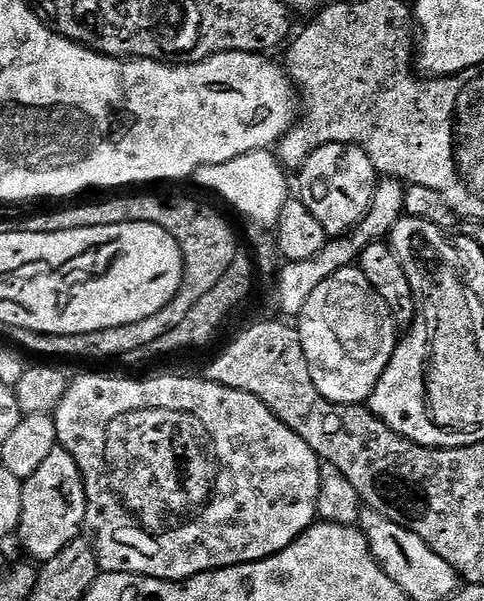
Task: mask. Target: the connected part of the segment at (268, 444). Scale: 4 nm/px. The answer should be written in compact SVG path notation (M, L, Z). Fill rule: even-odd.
M85 373L82 377L77 377L68 382L68 389L62 397L62 401L58 404L56 410L51 414L55 423L55 431L57 432L57 444L60 448L65 449L71 459L75 459L75 463L79 463L79 471L83 475L83 483L87 491L87 515L85 516L84 532L87 534L88 540L93 543L93 550L97 556L97 568L101 573L134 573L140 577L154 577L155 579L163 579L164 581L186 581L189 577L194 577L200 573L211 573L214 569L226 569L232 565L246 565L252 561L262 561L271 555L275 555L279 551L286 549L292 541L299 539L299 535L303 535L303 531L307 531L309 526L318 520L317 504L319 503L319 487L316 483L309 485L309 461L310 454L304 445L295 443L295 438L291 427L287 427L281 420L274 415L267 407L267 403L263 403L259 399L255 399L255 395L251 395L247 391L235 391L231 387L223 387L219 383L211 383L205 380L204 376L197 377L149 377L146 381L132 381L129 377L108 377L105 373ZM117 415L121 415L121 449L111 449L111 445L107 445L109 441L105 439L105 431L101 429L105 423L113 421Z

